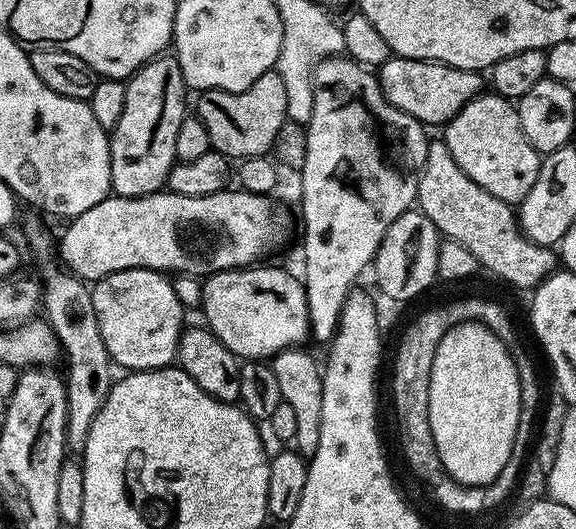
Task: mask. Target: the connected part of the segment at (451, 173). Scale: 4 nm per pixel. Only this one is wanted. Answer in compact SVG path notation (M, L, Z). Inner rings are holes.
M431 139L427 143L416 204L445 239L460 242L460 246L472 250L483 269L495 272L500 279L518 288L533 290L555 271L555 249L530 241L518 226L515 209L472 182L472 178L456 166L456 158L452 158L445 139Z

